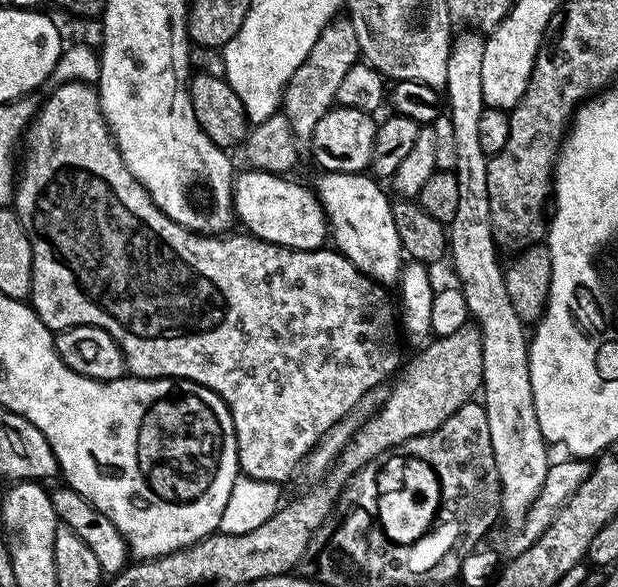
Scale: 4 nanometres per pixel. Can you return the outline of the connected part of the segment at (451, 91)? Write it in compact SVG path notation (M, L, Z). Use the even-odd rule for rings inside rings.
M467 32L471 34L459 35L454 39L451 47L451 55L449 56L449 64L447 65L447 71L445 72L445 80L447 81L445 87L445 110L450 114L453 120L453 136L456 137L457 143L457 164L453 173L457 176L457 189L458 189L458 203L457 203L457 216L453 216L453 220L449 224L449 262L455 265L455 274L459 277L457 282L458 289L463 291L465 296L465 304L467 305L467 313L477 323L480 333L483 335L483 344L481 346L481 356L483 357L483 385L481 387L481 401L485 412L487 413L487 419L489 420L489 440L493 444L493 456L495 457L495 463L497 464L497 472L499 473L499 479L501 480L501 488L503 489L503 505L501 507L504 515L508 514L511 518L522 519L526 515L527 511L531 509L532 504L535 503L535 497L541 492L541 486L545 484L545 476L547 475L547 468L549 465L549 457L547 458L547 450L549 451L549 444L543 438L541 432L541 424L537 424L537 412L533 408L533 388L531 387L531 377L529 376L529 334L525 329L525 323L521 320L521 316L517 316L517 312L513 312L513 304L509 304L509 292L505 288L505 280L503 279L505 270L501 265L499 267L499 257L501 257L500 251L495 244L495 237L493 236L493 228L491 227L491 221L489 220L489 180L487 179L487 160L489 155L485 152L481 152L481 144L479 142L479 121L481 121L481 112L485 109L483 105L483 93L481 92L481 60L485 56L485 38L482 33L479 32Z

